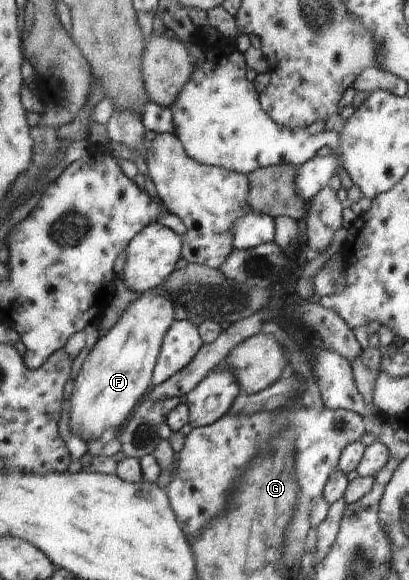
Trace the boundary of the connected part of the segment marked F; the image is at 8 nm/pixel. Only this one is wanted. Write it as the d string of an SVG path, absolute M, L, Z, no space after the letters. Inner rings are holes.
M159 285L136 298L120 319L92 344L91 352L82 364L71 398L69 426L77 437L99 438L107 428L119 431L135 409L135 404L149 390L154 366L175 311L166 290Z

